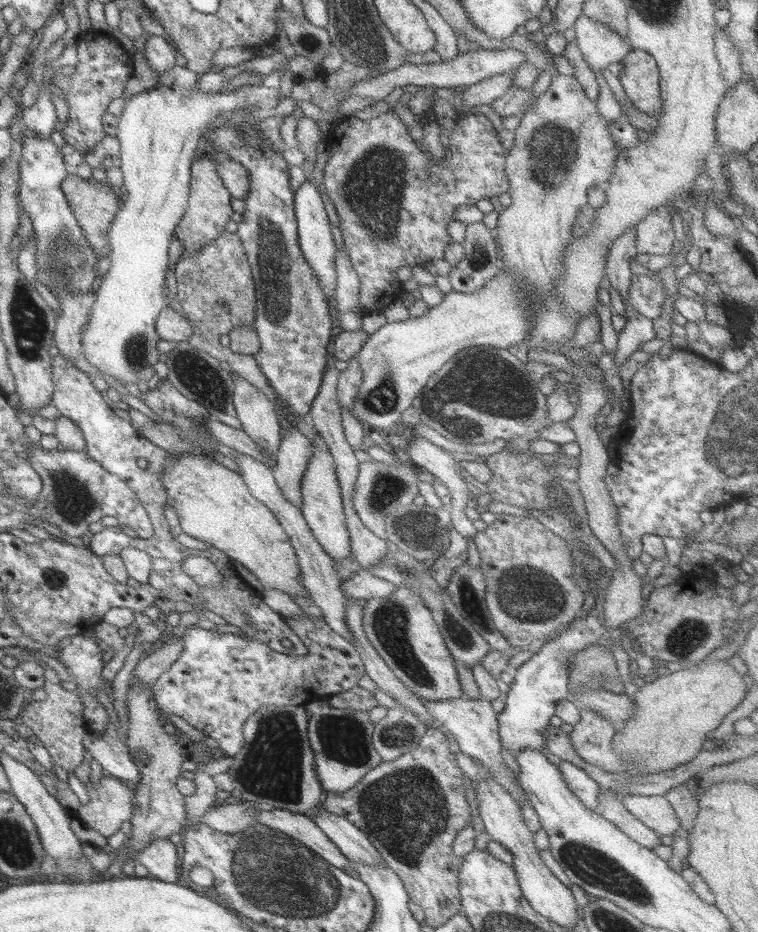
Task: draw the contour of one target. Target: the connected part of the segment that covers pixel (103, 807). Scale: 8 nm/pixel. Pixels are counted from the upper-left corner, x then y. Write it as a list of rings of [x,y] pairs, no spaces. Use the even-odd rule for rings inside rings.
[[[103,774],[97,785],[84,786],[89,801],[72,814],[87,826],[108,837],[119,830],[132,815],[133,788],[110,775]]]

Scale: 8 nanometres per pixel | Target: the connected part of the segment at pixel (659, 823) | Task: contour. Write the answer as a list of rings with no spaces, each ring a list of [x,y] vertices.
[[[623,795],[621,801],[627,812],[661,836],[672,836],[679,827],[674,810],[662,795]]]

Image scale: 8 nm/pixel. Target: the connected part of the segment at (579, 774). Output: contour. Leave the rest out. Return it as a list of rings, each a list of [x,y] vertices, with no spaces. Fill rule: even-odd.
[[[559,761],[556,766],[562,774],[567,788],[589,809],[597,811],[598,784],[584,770],[567,761]]]

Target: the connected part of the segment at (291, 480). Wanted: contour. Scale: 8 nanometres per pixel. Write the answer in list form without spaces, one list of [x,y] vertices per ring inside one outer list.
[[[295,428],[283,434],[275,453],[275,467],[271,469],[273,478],[283,496],[296,507],[301,504],[300,480],[307,469],[311,453],[313,446],[309,444],[309,439]]]

